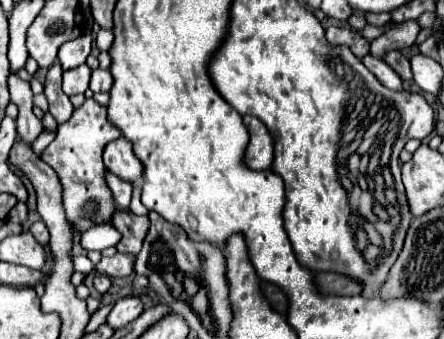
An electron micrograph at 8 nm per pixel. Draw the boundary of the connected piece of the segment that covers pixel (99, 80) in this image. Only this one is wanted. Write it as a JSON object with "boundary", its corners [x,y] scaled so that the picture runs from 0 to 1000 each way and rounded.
{"boundary":[[[209,206],[209,224],[205,224],[205,265],[209,271],[245,271],[255,254],[255,224],[245,206]]]}

